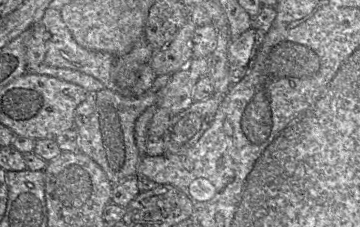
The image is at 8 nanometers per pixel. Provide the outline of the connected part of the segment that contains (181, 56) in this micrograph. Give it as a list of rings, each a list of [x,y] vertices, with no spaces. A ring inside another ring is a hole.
[[[188,20],[167,47],[154,52],[151,67],[156,76],[172,75],[193,59],[193,33],[196,28]]]

